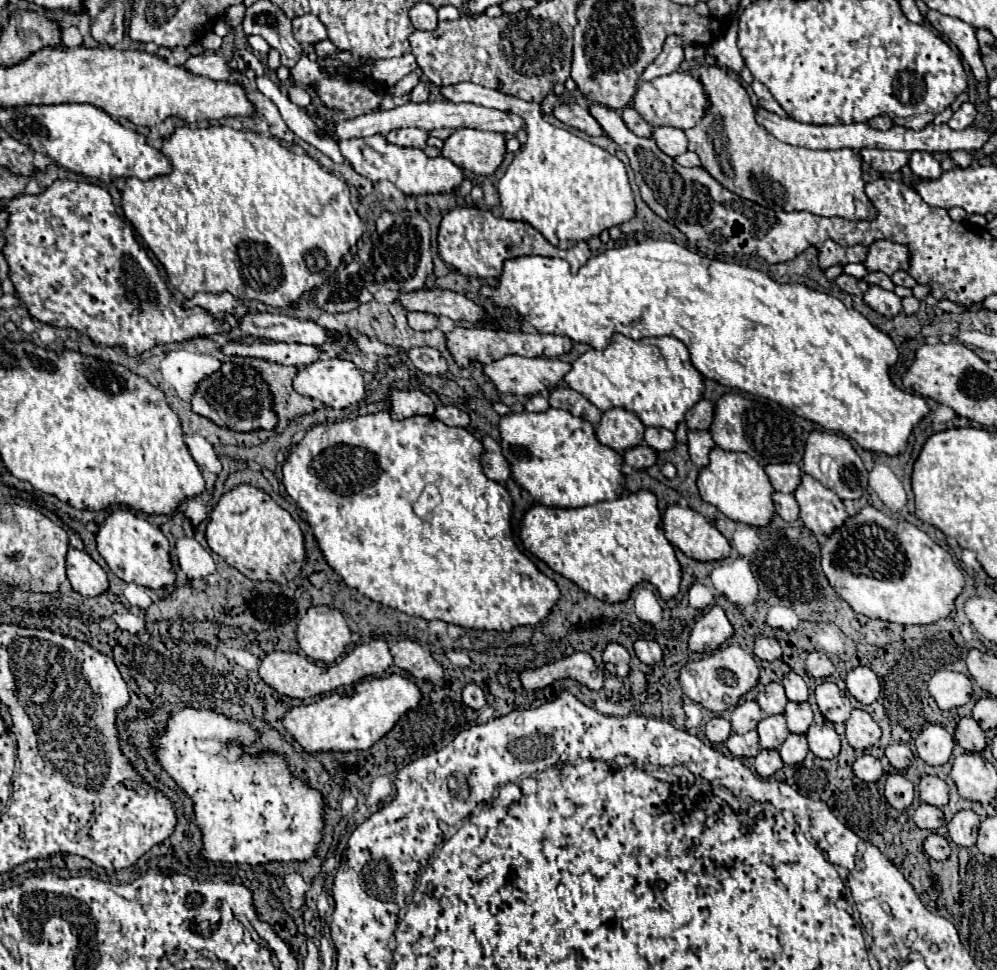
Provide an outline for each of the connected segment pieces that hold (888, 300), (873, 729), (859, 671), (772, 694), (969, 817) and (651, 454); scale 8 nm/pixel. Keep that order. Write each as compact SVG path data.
M870 286L864 294L864 302L884 316L896 316L902 312L902 298L880 286Z
M852 710L850 718L846 720L846 740L854 750L866 750L868 746L876 744L882 736L878 722L866 710Z
M856 666L846 676L848 692L862 704L872 704L880 696L880 680L868 666Z
M780 682L766 684L758 694L758 704L766 716L782 714L786 704L788 704L788 698L784 694L784 686Z
M962 810L948 822L948 834L958 846L974 846L978 836L978 826L980 826L980 816L972 810Z
M636 446L636 448L630 448L622 454L624 458L624 464L632 466L634 470L642 470L642 468L648 468L656 462L656 452L652 448L642 448L642 446Z

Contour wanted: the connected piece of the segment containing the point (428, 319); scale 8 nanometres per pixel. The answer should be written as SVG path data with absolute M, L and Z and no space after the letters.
M408 312L408 324L414 330L434 330L438 324L438 316L426 312Z

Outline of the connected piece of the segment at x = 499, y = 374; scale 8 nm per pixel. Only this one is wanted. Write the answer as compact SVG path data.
M512 354L484 364L482 370L498 392L532 396L552 390L570 370L570 364L558 358L524 358Z

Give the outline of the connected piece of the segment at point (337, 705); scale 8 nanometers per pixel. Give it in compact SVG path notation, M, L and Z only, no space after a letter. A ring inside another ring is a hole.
M406 676L366 678L358 682L350 694L334 692L308 706L292 708L284 718L284 726L306 752L368 750L386 736L408 710L416 708L420 700L422 690Z

